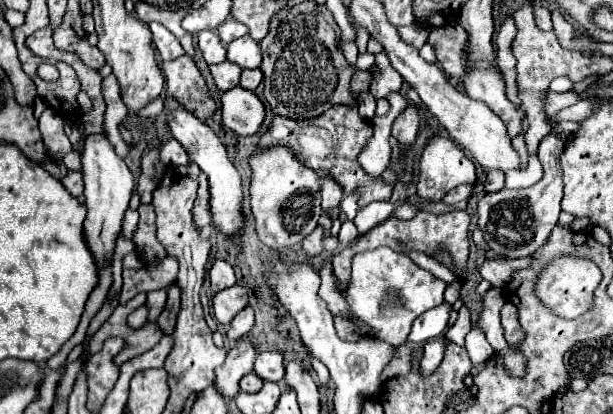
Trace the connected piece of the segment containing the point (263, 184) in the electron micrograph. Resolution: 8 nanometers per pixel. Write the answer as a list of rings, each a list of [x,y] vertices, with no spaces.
[[[289,145],[259,149],[249,157],[251,167],[251,213],[259,239],[271,249],[287,249],[301,243],[321,217],[321,179],[303,165]]]

